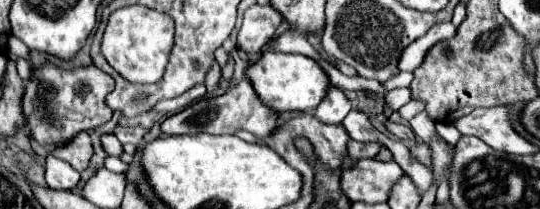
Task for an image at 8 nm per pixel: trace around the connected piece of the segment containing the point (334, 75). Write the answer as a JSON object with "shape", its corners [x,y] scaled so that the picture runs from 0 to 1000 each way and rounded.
{"shape":[[[587,292],[591,311],[600,330],[606,349],[609,378],[615,388],[613,397],[620,402],[633,431],[672,431],[683,426],[694,440],[706,445],[711,464],[719,445],[709,407],[694,383],[694,378],[678,378],[672,368],[644,368],[637,359],[624,325],[609,311],[602,292]]]}

